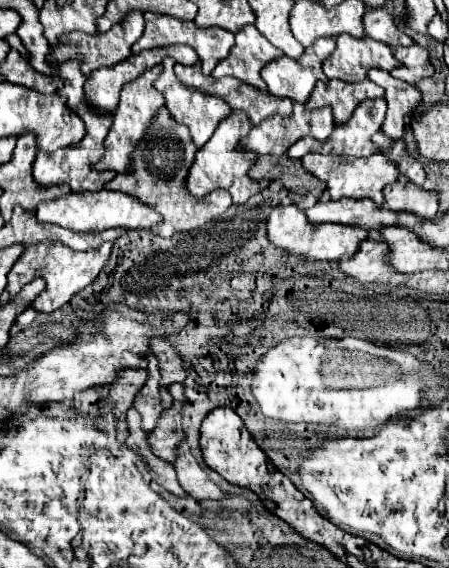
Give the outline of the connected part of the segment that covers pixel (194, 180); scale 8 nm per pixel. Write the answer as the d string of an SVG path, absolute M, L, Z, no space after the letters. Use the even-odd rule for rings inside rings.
M233 111L229 117L225 117L219 123L213 137L195 155L195 163L189 171L187 185L185 185L191 191L191 195L195 195L199 199L199 197L209 195L215 189L227 189L233 197L233 203L239 205L239 203L245 203L249 197L253 197L255 193L259 193L261 189L267 187L267 181L253 181L247 175L247 171L255 163L257 155L251 151L237 151L241 137L245 137L249 129L251 129L251 121L247 119L247 115L243 115L243 111Z

